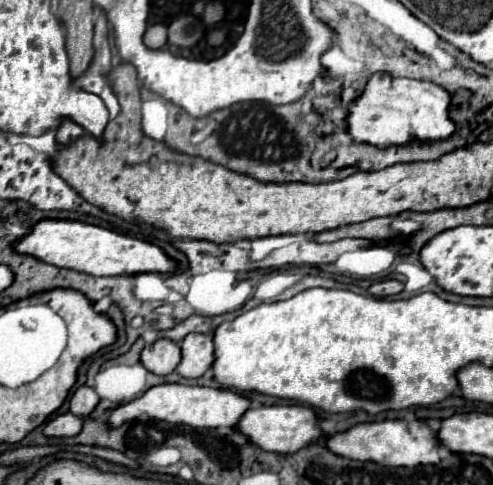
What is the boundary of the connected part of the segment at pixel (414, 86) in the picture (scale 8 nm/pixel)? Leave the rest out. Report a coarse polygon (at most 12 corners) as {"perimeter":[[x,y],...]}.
{"perimeter":[[374,73],[348,133],[376,147],[454,133],[450,95]]}

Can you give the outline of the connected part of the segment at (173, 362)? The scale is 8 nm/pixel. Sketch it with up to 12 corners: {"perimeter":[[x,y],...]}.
{"perimeter":[[158,339],[144,347],[140,363],[156,375],[176,371],[178,343]]}

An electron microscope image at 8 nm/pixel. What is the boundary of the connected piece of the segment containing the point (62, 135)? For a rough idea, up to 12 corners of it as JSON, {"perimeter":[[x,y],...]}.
{"perimeter":[[64,119],[56,141],[68,145],[78,139],[84,129],[72,119]]}

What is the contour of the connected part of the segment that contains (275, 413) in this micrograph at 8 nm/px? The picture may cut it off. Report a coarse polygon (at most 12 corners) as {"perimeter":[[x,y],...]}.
{"perimeter":[[306,405],[248,409],[238,427],[254,445],[294,453],[322,435]]}

